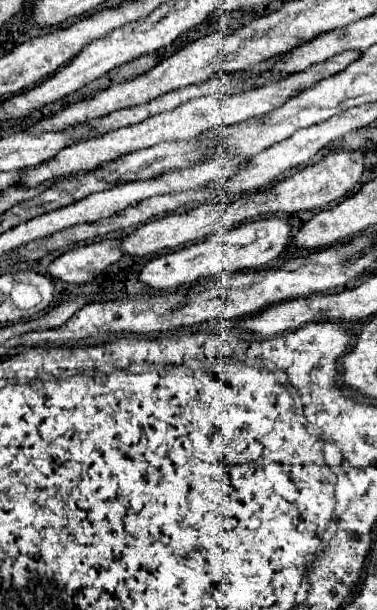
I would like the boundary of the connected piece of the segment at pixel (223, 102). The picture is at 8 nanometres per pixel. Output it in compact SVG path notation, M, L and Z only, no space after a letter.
M344 51L324 63L316 63L300 73L292 73L280 81L274 81L274 83L268 83L264 87L258 87L258 89L252 89L252 91L244 91L240 95L206 95L206 97L200 97L200 99L192 99L172 111L166 111L166 113L160 113L158 117L152 117L148 121L142 121L140 125L128 125L124 129L114 129L110 133L106 133L104 137L98 137L98 139L90 139L90 141L82 141L82 143L76 143L76 145L70 145L66 149L62 149L56 157L52 157L50 161L44 161L36 167L30 167L30 169L24 169L26 173L20 177L18 185L22 185L24 189L32 189L32 187L38 187L46 181L52 181L52 177L64 177L64 175L72 175L72 173L80 173L80 171L92 171L96 169L98 165L102 165L104 161L112 161L116 157L122 157L126 153L132 153L132 151L138 151L138 149L146 149L146 147L152 147L152 145L158 145L158 143L164 143L164 141L190 141L194 139L196 135L200 135L202 131L206 129L212 129L212 127L220 127L220 125L236 125L240 121L246 121L250 117L256 117L256 115L262 115L262 113L268 113L272 109L278 109L282 107L288 99L296 97L298 93L310 89L314 83L326 79L326 77L332 77L334 73L340 73L344 71L350 63L354 63L356 59L360 59L360 51Z

